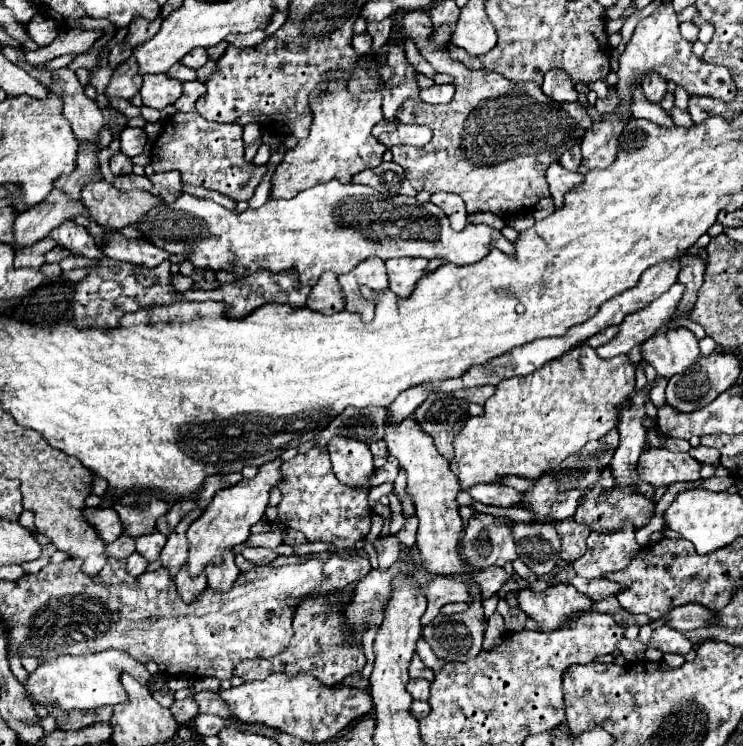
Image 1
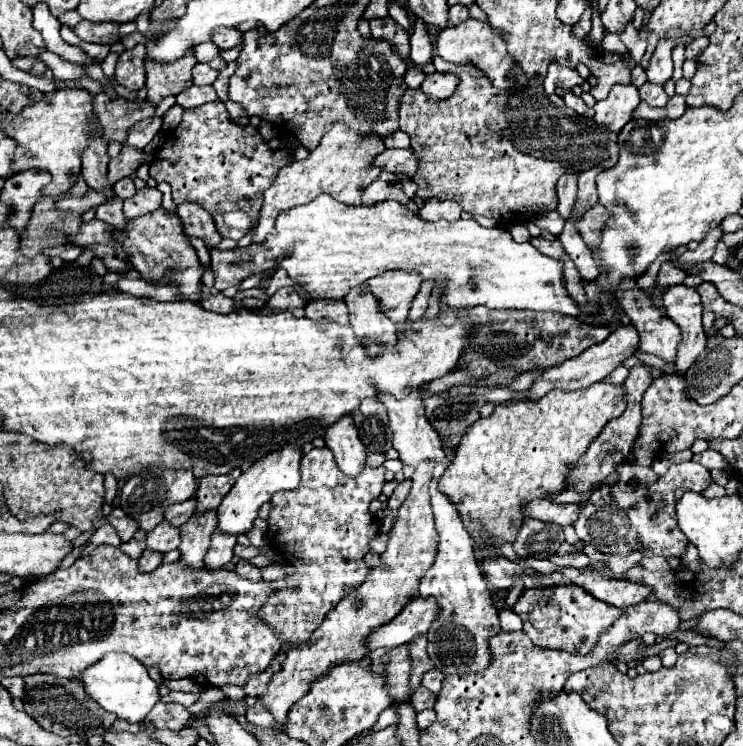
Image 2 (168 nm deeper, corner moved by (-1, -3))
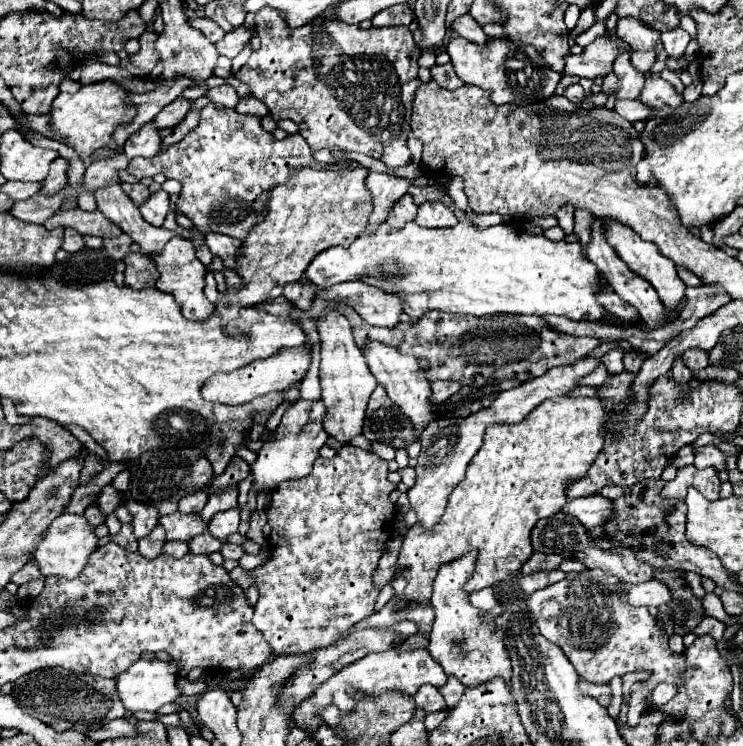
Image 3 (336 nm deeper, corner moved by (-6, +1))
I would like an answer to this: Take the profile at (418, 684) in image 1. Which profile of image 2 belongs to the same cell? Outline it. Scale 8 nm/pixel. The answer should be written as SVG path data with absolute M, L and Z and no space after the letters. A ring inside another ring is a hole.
M418 687L414 693L412 693L412 703L414 703L414 709L416 711L424 711L424 709L432 709L434 703L436 703L436 695L430 693L426 687Z

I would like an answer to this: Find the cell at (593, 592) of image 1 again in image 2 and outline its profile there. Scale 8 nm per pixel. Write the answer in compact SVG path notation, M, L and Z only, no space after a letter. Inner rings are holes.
M584 577L584 583L580 583L582 589L586 589L596 599L610 603L614 607L626 607L644 601L650 595L650 587L640 583L630 583L622 579L594 579Z

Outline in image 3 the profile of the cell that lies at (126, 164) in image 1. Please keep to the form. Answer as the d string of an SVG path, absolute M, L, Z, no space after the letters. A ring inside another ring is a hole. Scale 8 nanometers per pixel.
M123 183L121 187L123 187L123 191L127 193L127 197L131 197L131 199L133 199L133 203L135 203L135 205L145 203L145 199L151 195L151 193L149 193L149 189L147 189L145 185L141 185L141 183L137 183L137 185Z

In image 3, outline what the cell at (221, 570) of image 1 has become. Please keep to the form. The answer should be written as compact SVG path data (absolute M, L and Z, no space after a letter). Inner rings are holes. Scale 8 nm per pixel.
M233 507L233 509L227 509L227 511L219 511L213 515L211 523L209 523L209 533L217 539L221 539L225 543L227 535L235 533L239 529L239 507Z

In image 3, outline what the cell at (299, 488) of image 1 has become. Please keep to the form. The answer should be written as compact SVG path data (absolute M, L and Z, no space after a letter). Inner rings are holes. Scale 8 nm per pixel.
M353 445L341 447L333 459L323 459L323 457L317 459L315 467L309 475L305 475L301 479L293 479L289 483L281 483L279 487L275 487L275 491L271 493L271 503L265 509L267 521L271 525L271 535L269 535L271 557L261 567L249 571L249 575L253 577L253 581L259 589L259 601L255 605L253 625L263 633L263 637L271 645L271 651L275 657L279 657L279 655L307 655L313 649L327 647L327 643L335 643L343 631L349 631L355 623L363 621L365 617L369 617L373 613L373 605L375 605L379 591L373 587L371 575L377 569L377 563L379 563L383 549L385 549L385 543L393 537L393 521L389 521L389 519L393 519L393 513L395 513L395 505L389 501L389 495L393 491L395 491L395 483L391 483L387 479L387 461L369 453L369 451L353 447Z

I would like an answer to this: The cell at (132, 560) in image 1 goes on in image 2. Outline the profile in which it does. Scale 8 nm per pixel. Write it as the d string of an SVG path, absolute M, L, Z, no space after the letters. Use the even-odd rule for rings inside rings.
M144 551L142 557L138 559L138 569L142 573L148 573L148 571L154 571L160 563L162 563L162 555L158 555L154 551Z

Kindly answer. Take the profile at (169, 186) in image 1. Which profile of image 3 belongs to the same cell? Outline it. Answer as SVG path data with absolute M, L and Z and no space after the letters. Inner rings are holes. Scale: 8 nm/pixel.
M207 235L205 241L207 241L211 253L223 259L225 267L235 269L235 255L237 255L237 249L241 245L239 239L231 239L227 235Z

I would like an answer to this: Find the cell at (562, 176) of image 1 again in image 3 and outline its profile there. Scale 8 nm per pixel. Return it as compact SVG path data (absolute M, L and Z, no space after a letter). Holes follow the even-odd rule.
M605 219L605 227L607 227L607 241L609 245L615 247L615 251L619 253L619 257L629 265L631 271L635 271L639 277L643 277L645 281L649 281L653 285L653 289L657 291L661 303L665 309L677 309L679 303L685 297L685 283L679 279L675 263L671 259L667 259L665 255L661 255L659 247L655 243L643 241L639 235L635 235L635 231L631 231L629 227L613 221L613 219Z

